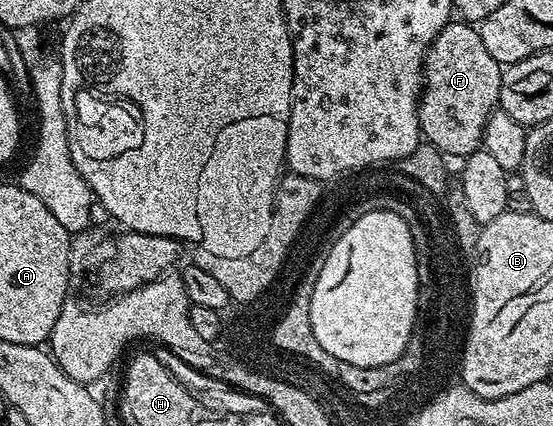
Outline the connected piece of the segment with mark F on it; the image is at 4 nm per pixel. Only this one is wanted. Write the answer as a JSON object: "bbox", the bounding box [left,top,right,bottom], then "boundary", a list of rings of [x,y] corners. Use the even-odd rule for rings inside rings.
{"bbox":[418,21,503,156],"boundary":[[[465,21],[442,27],[430,40],[424,64],[418,120],[422,139],[437,151],[464,156],[482,147],[484,129],[498,107],[503,64],[488,53],[481,30]]]}

